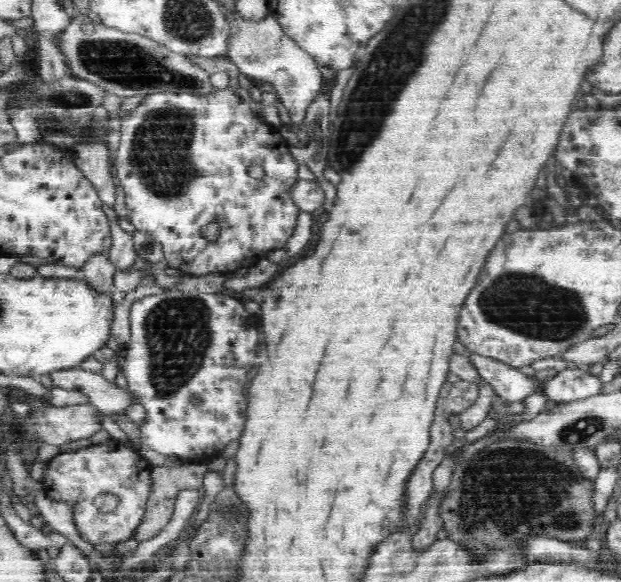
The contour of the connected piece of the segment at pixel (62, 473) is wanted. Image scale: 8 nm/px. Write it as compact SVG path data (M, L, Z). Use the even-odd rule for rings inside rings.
M110 437L104 443L92 443L91 446L75 452L60 452L49 460L47 466L45 476L41 480L43 490L55 500L72 500L75 503L74 522L83 540L93 546L99 546L99 544L118 544L133 538L139 524L143 521L147 501L153 490L154 466L149 463L147 453L135 450L135 444L129 438L125 440ZM101 492L111 492L120 496L119 504L113 511L101 511L93 503L93 498Z

